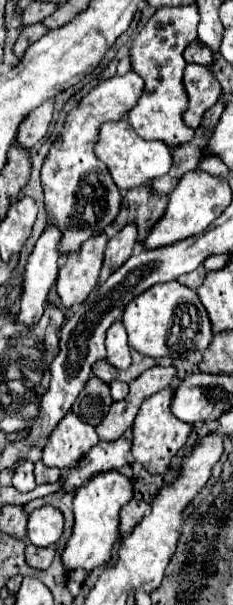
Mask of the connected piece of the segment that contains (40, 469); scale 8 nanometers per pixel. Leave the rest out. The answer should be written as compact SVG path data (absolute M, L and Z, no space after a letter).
M41 460L35 462L35 482L37 484L53 484L59 480L59 476L61 476L59 468L49 468Z

